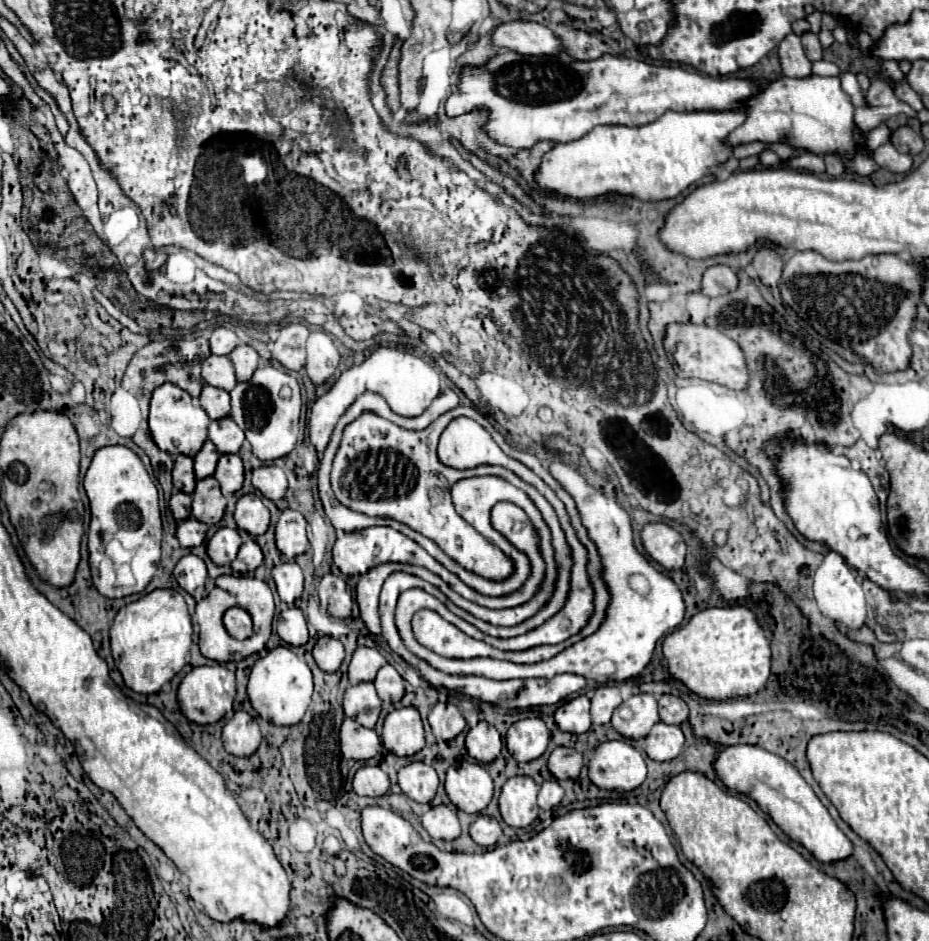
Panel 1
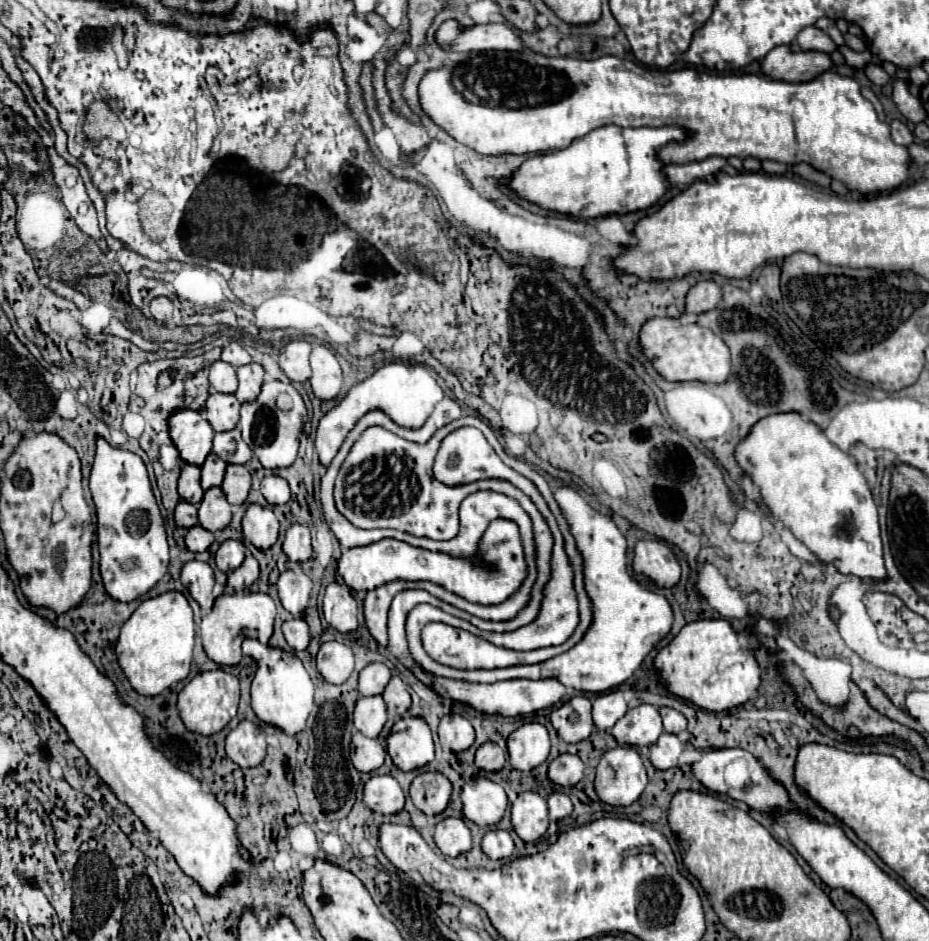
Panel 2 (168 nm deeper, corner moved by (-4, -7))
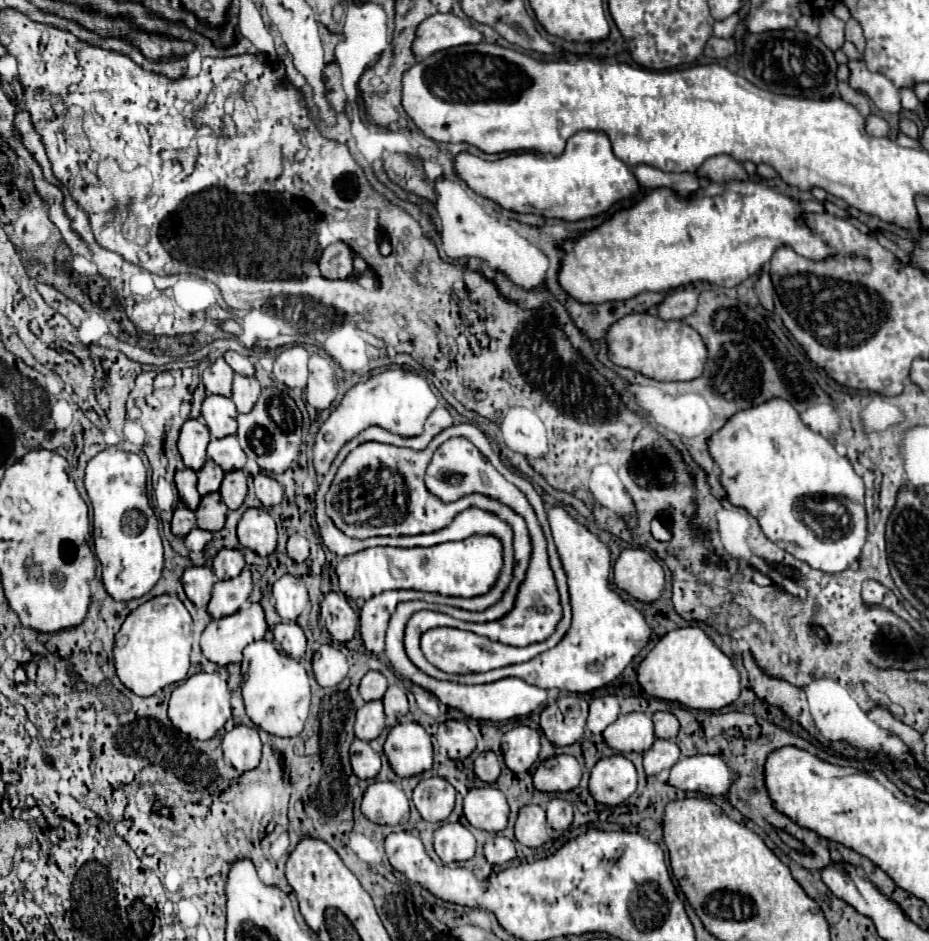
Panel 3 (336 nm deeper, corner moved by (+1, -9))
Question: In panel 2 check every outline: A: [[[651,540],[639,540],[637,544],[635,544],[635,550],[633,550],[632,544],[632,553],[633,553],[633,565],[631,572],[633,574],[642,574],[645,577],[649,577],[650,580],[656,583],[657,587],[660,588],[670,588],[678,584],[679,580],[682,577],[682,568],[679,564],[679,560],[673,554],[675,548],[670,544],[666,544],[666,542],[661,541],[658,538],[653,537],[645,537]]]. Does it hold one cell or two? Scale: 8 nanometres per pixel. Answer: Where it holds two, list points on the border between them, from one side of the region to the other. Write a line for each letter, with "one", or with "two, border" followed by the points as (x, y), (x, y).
A: one

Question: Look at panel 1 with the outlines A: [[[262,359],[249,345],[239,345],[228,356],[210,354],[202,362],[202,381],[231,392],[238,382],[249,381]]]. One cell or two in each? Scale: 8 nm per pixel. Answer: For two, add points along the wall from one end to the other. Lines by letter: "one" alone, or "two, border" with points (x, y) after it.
A: two, border (228, 356), (232, 363), (235, 378), (238, 381)

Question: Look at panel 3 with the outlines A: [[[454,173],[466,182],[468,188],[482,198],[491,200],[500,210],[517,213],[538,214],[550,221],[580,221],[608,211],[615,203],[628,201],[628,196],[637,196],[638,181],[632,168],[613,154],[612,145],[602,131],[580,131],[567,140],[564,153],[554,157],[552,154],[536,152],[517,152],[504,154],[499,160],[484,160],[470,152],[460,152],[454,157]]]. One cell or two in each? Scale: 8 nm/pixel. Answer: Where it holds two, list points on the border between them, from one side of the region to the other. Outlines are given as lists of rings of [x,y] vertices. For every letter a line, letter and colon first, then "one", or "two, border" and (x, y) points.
A: one

